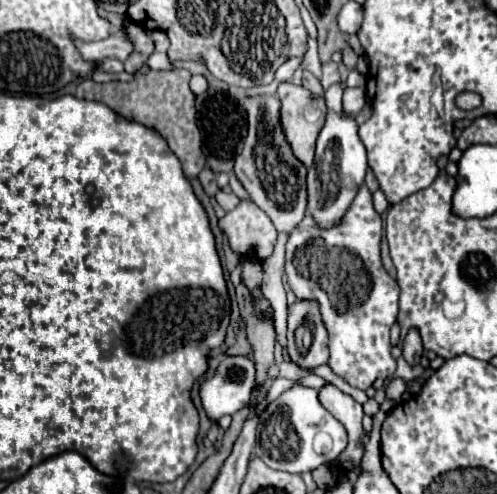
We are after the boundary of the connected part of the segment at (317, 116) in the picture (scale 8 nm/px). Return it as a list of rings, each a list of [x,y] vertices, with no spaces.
[[[288,82],[280,84],[278,96],[282,100],[282,124],[296,158],[306,166],[314,164],[316,136],[324,126],[326,104],[322,96],[312,96],[302,86]]]

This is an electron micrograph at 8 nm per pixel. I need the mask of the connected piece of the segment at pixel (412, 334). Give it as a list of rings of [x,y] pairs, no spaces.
[[[412,328],[406,338],[404,338],[404,344],[402,344],[402,352],[404,352],[404,360],[410,364],[410,366],[416,366],[420,364],[420,356],[424,352],[422,348],[422,340],[420,340],[420,334]]]

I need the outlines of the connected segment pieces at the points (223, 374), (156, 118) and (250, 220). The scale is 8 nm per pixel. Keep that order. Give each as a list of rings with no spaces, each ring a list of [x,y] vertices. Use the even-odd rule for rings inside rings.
[[[244,356],[226,358],[218,372],[200,386],[200,396],[204,410],[212,420],[224,414],[234,414],[254,402],[254,392],[258,388],[256,366]]]
[[[144,64],[130,82],[106,82],[98,84],[92,78],[84,78],[78,84],[76,96],[84,100],[96,100],[104,102],[112,110],[116,110],[124,118],[132,118],[144,126],[154,128],[160,132],[172,152],[180,158],[184,174],[188,178],[198,176],[202,166],[206,164],[206,158],[202,154],[202,134],[196,124],[196,106],[194,106],[194,92],[190,90],[190,72],[184,68],[172,68],[172,70],[154,70],[148,64]]]
[[[242,200],[236,210],[228,212],[220,220],[220,228],[228,236],[232,250],[240,256],[256,254],[258,260],[272,254],[278,236],[270,218],[250,200]]]

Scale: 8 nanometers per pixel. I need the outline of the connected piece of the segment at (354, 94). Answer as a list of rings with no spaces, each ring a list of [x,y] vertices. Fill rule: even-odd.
[[[346,88],[344,90],[344,112],[348,112],[348,116],[358,116],[358,112],[362,110],[362,106],[366,104],[366,88]]]

